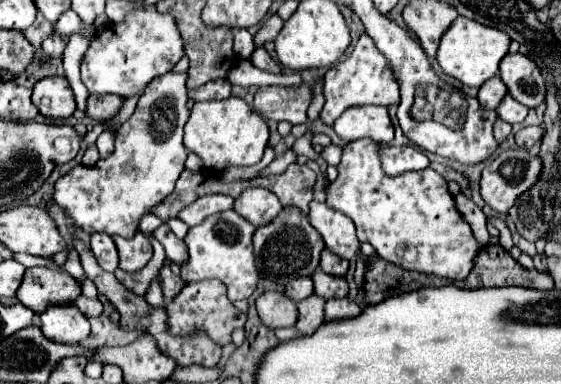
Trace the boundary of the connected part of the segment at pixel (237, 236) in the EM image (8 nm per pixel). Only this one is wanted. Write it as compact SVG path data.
M222 211L204 219L204 223L190 227L186 235L188 259L182 265L182 279L186 283L202 279L220 279L228 287L228 299L248 299L258 283L258 271L252 253L252 235L256 227L240 217L236 211Z

